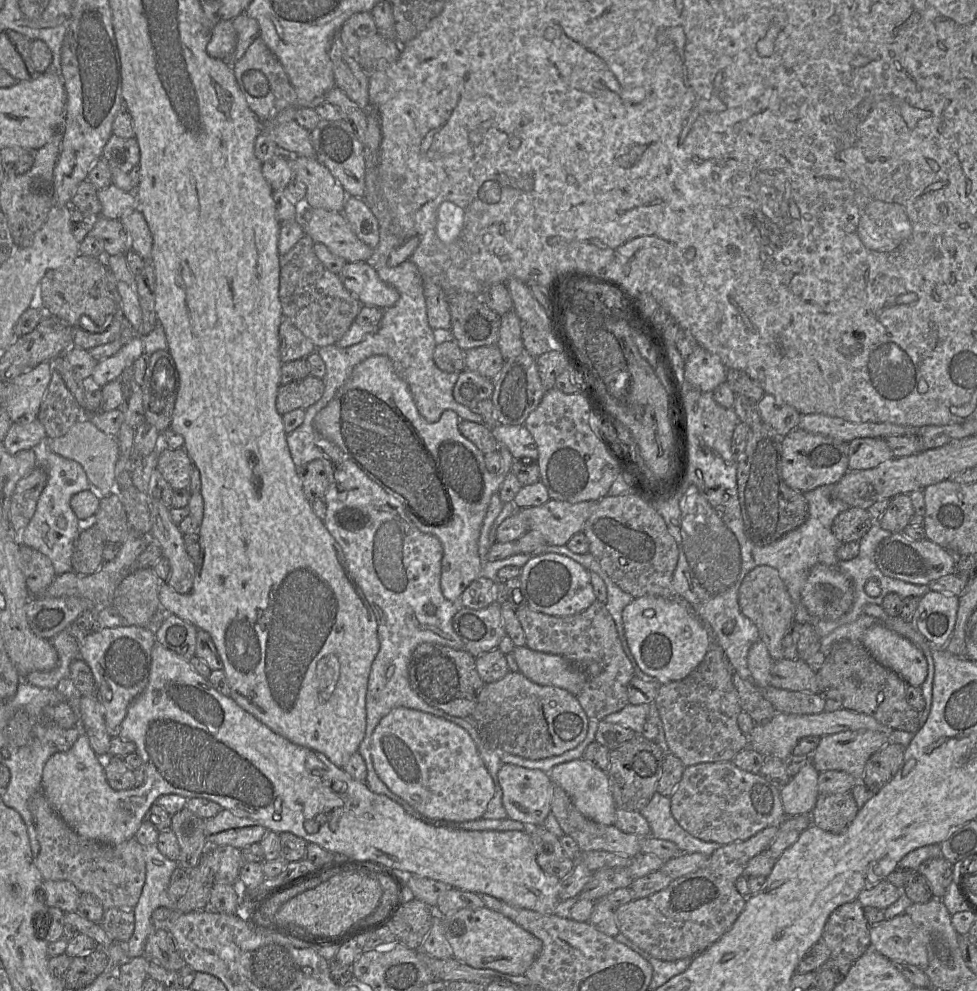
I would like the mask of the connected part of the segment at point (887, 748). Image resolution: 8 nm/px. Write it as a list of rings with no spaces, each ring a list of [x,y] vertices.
[[[889,742],[868,759],[862,782],[877,793],[898,771],[904,757],[905,747]]]

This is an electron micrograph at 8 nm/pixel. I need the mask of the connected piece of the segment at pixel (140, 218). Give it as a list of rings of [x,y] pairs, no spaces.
[[[136,209],[125,214],[120,221],[129,236],[130,249],[149,262],[153,239],[143,214]]]

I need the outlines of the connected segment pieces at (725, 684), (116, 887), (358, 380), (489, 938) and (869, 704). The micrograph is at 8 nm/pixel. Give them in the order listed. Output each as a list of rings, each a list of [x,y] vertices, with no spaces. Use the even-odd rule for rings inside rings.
[[[718,643],[710,645],[700,664],[685,678],[660,685],[655,704],[663,723],[667,752],[676,755],[685,767],[699,763],[731,761],[737,753],[749,746],[748,736],[741,731],[737,722],[742,708],[733,684],[732,668]]]
[[[42,791],[36,792],[29,799],[28,808],[34,818],[40,844],[37,867],[44,880],[73,883],[80,893],[95,895],[101,901],[104,911],[110,908],[134,909],[146,875],[143,846],[135,838],[112,845],[78,835],[53,810]]]
[[[375,355],[359,363],[353,370],[348,381],[337,392],[335,397],[321,409],[314,418],[316,431],[324,438],[338,446],[345,454],[354,460],[363,472],[376,482],[386,493],[397,499],[403,506],[410,520],[423,533],[431,534],[439,539],[443,548],[441,562],[440,587],[443,596],[449,601],[458,601],[469,584],[481,576],[483,562],[478,553],[478,542],[483,520],[485,518],[491,497],[498,493],[501,484],[515,461],[508,447],[498,443],[498,450],[502,458],[502,465],[498,474],[490,473],[485,465],[485,454],[459,431],[460,417],[453,410],[445,410],[437,422],[428,422],[419,413],[407,383],[396,372],[391,360],[383,355]]]
[[[485,907],[461,909],[441,916],[443,933],[453,950],[453,957],[471,967],[493,969],[511,975],[523,975],[542,949],[542,942],[503,914]]]
[[[842,640],[836,642],[832,648],[830,649],[826,659],[822,665],[822,667],[817,671],[817,680],[819,686],[819,693],[822,694],[826,699],[834,699],[839,701],[842,704],[843,708],[849,709],[851,711],[855,711],[858,713],[863,713],[869,715],[876,719],[881,724],[887,726],[890,729],[902,730],[910,733],[917,733],[917,731],[921,728],[920,725],[920,712],[912,708],[906,701],[906,683],[905,681],[894,671],[889,668],[884,667],[880,663],[878,663],[871,654],[867,651],[867,649],[863,646],[862,642],[858,641],[850,641],[850,640]]]

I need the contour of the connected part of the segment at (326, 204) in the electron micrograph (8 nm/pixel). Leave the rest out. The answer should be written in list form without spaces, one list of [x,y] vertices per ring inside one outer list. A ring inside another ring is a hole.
[[[290,156],[294,180],[306,187],[305,206],[342,212],[347,193],[340,182],[316,158]]]

